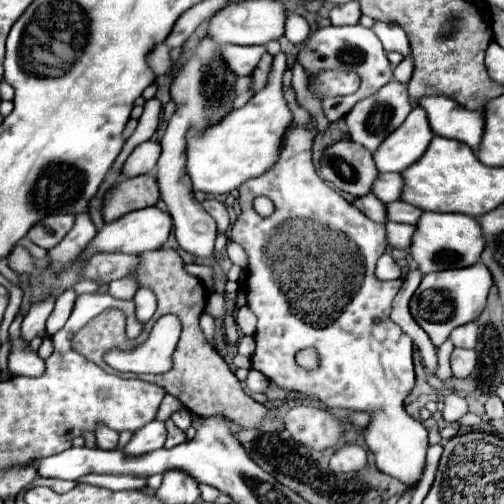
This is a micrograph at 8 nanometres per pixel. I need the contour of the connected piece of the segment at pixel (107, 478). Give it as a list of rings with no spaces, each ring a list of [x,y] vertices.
[[[86,475],[80,477],[78,483],[92,483],[92,485],[102,485],[106,489],[118,491],[118,489],[144,489],[146,479],[132,477],[132,475]]]

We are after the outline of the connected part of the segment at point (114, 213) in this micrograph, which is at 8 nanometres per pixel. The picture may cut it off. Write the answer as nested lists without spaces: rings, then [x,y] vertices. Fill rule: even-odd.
[[[138,175],[114,189],[110,197],[106,197],[106,205],[102,209],[104,221],[114,221],[132,209],[144,209],[156,205],[160,199],[160,189],[154,175]]]

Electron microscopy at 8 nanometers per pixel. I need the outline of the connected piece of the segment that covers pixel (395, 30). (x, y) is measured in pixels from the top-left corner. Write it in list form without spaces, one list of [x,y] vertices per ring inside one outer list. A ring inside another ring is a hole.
[[[376,23],[372,27],[372,31],[378,35],[378,39],[382,41],[384,51],[398,51],[404,57],[408,57],[410,45],[408,45],[408,37],[406,33],[400,29],[400,25],[392,25],[392,23]]]

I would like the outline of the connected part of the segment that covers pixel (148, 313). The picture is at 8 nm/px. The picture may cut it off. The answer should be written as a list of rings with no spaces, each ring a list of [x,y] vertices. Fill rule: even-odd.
[[[140,287],[136,297],[134,297],[134,303],[136,303],[136,315],[142,323],[146,323],[156,311],[156,295],[152,289]]]

